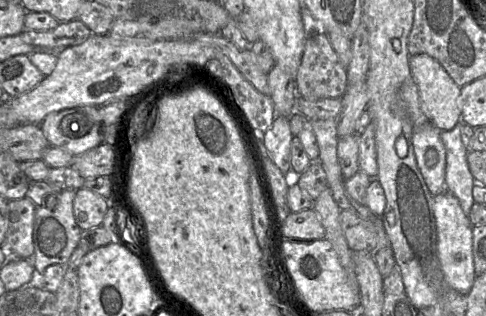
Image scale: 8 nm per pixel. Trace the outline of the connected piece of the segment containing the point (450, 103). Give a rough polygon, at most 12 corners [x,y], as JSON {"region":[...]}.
{"region":[[425,53],[409,56],[428,121],[451,130],[461,120],[459,87]]}

